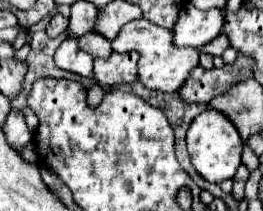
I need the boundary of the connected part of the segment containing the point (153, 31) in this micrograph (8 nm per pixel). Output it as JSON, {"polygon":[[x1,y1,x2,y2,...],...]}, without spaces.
{"polygon":[[138,18,134,22,128,22,120,34,112,40,114,52,128,52,136,50,140,54,138,60,138,78,146,88,160,90,160,92,178,92,180,84,190,76,192,68,198,66,200,52,196,48,180,48,172,44,172,30,160,28,158,24,152,24,150,20]]}

